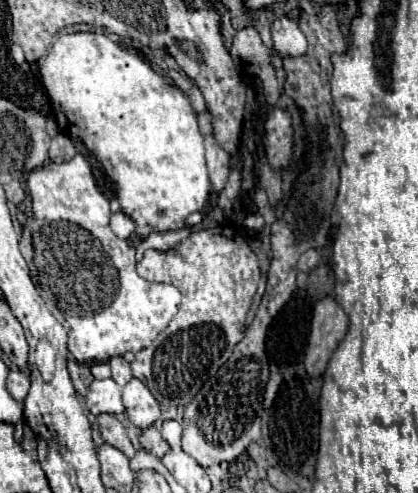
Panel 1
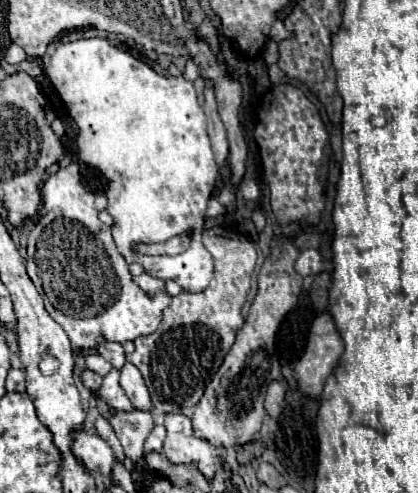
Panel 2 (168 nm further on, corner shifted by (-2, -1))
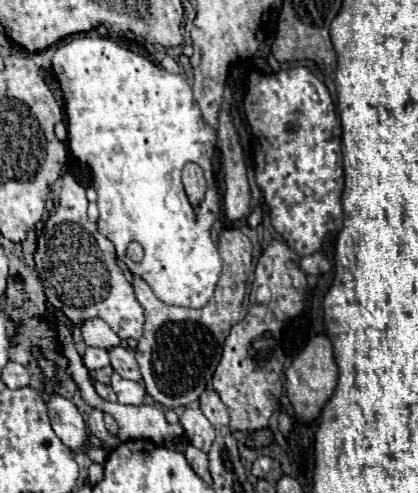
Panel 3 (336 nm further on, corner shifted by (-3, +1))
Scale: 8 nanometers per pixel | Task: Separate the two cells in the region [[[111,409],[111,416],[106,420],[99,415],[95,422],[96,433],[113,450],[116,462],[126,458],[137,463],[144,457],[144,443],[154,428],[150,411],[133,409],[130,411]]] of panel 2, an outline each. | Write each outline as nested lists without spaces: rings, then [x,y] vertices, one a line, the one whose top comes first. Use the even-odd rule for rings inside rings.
[[[111,409],[108,422],[121,442],[125,457],[137,463],[144,457],[144,443],[154,428],[150,411],[133,409],[130,411]]]
[[[99,415],[97,421],[95,422],[96,433],[103,439],[104,442],[107,442],[107,445],[113,450],[113,456],[116,462],[124,462],[126,457],[123,451],[123,447],[119,439],[117,439],[115,432],[113,432],[111,425],[108,420]]]

